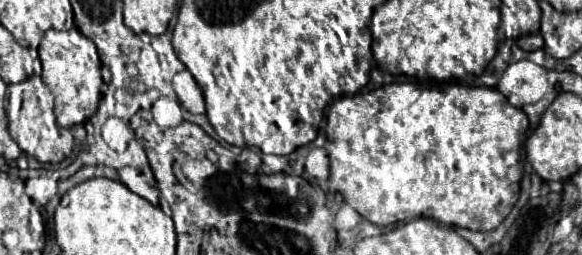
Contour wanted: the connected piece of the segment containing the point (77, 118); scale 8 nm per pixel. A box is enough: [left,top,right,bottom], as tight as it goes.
[38,27,102,127]

